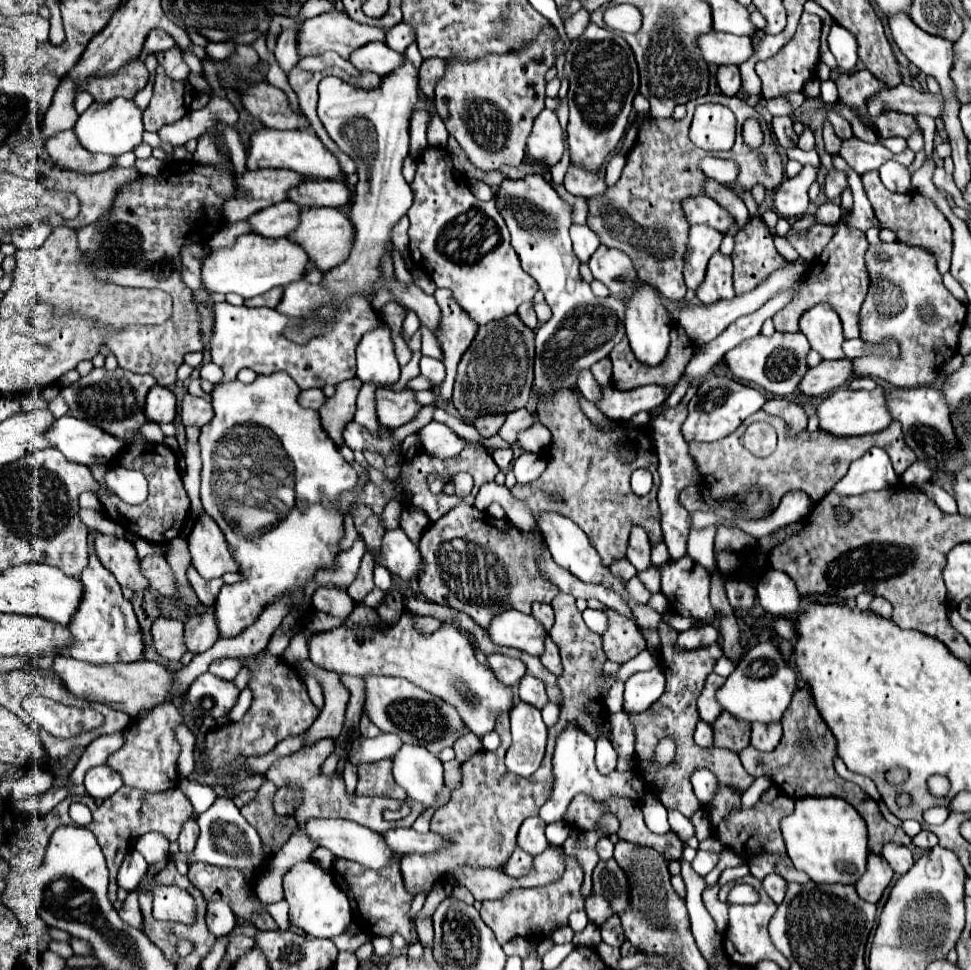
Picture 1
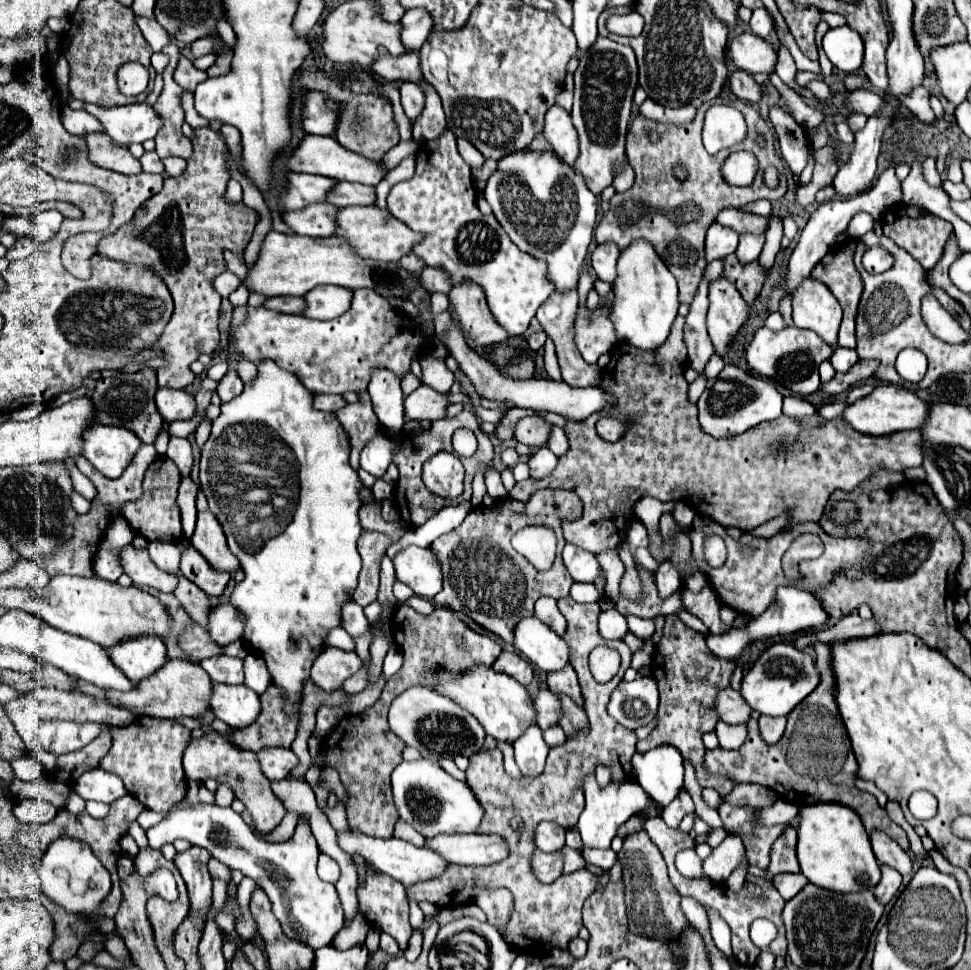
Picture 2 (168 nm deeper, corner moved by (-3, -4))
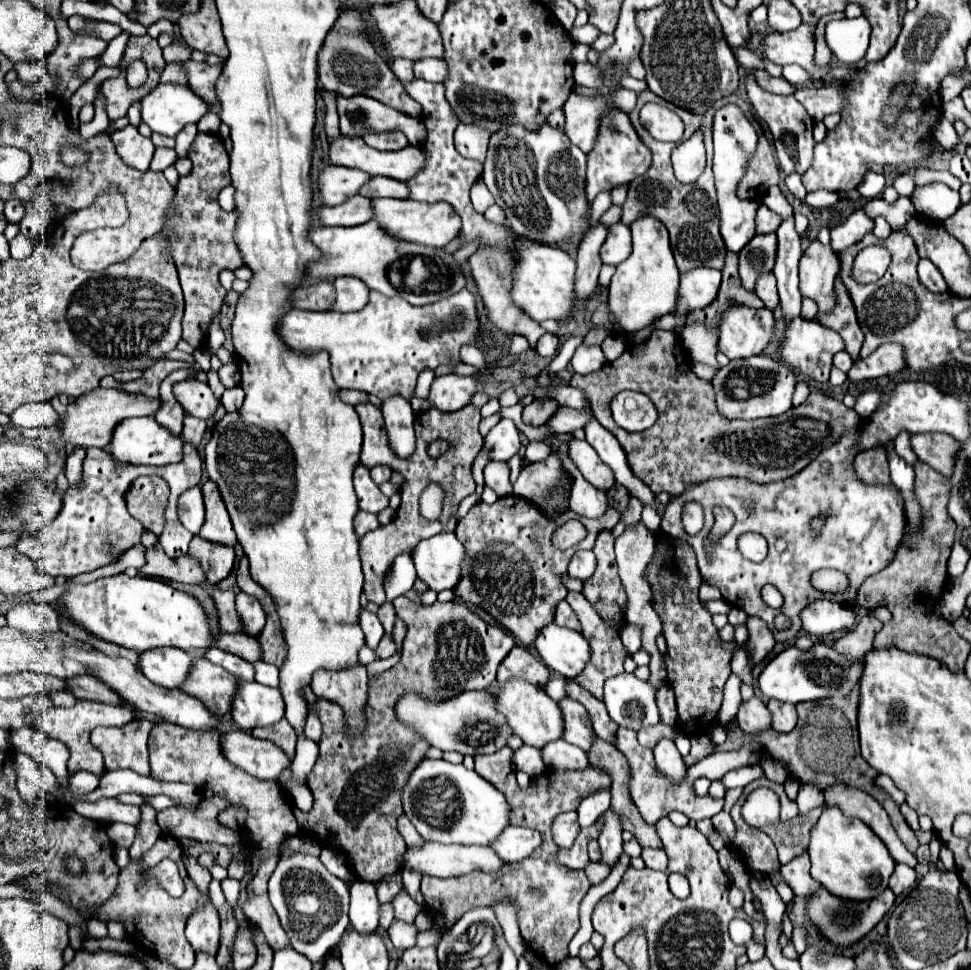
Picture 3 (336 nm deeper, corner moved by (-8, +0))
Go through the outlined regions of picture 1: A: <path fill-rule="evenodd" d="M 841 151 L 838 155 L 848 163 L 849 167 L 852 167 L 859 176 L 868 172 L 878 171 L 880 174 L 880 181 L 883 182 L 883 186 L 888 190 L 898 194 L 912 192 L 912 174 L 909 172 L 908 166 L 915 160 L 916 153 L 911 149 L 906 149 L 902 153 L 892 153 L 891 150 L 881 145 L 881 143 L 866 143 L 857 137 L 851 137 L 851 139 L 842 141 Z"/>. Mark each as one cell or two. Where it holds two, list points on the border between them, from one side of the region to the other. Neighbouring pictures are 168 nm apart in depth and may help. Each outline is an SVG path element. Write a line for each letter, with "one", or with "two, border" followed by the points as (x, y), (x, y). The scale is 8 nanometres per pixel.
A: two, border (907, 166), (892, 159), (887, 160), (878, 170)

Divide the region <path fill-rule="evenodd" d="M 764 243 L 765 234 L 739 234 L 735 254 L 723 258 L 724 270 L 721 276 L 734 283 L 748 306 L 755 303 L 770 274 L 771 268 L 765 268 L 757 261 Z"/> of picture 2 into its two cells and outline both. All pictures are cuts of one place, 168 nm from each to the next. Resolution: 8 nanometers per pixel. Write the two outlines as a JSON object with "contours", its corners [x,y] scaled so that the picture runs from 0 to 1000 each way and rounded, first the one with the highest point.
{"contours":[[[[761,241],[760,256],[757,259],[758,265],[765,272],[781,268],[787,251],[788,241]]],[[[758,262],[749,263],[745,266],[745,271],[746,278],[743,285],[754,290],[760,298],[761,304],[764,304],[770,315],[774,315],[781,307],[794,276],[788,276],[780,268],[768,272],[762,271]]]]}

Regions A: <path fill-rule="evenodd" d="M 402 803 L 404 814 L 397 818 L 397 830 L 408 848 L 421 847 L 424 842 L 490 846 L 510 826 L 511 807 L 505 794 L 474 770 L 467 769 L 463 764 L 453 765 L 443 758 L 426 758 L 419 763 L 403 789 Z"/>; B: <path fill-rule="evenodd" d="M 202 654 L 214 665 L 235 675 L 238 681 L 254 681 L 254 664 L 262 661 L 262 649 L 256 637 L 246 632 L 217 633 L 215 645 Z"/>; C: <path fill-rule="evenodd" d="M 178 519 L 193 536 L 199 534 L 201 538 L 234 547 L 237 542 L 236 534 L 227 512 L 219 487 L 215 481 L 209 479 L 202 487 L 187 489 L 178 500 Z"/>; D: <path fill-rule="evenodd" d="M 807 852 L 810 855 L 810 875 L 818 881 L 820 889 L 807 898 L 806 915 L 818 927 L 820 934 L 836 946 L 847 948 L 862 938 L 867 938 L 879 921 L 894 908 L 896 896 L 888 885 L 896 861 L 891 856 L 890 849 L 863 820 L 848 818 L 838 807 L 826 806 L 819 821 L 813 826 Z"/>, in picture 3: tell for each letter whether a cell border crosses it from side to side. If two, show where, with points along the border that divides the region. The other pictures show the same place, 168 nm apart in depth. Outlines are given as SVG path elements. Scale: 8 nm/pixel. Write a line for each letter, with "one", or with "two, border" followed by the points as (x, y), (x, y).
A: two, border (403, 814), (414, 827), (424, 841)
B: two, border (215, 646), (228, 652), (233, 652), (253, 664)
C: two, border (201, 487), (205, 513), (204, 523), (198, 533)
D: two, border (820, 886), (836, 896), (855, 901), (870, 899), (887, 887)

